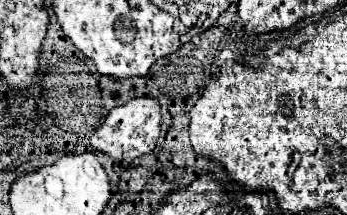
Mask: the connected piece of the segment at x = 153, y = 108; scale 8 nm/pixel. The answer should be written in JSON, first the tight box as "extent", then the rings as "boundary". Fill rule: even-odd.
{"extent":[91,97,161,159],"boundary":[[[141,97],[141,99],[131,99],[125,105],[119,105],[109,111],[105,117],[103,125],[95,129],[91,135],[91,147],[111,155],[113,159],[135,159],[145,153],[151,153],[155,147],[155,141],[159,137],[159,123],[161,113],[159,113],[159,103],[157,99],[151,97]]]}

